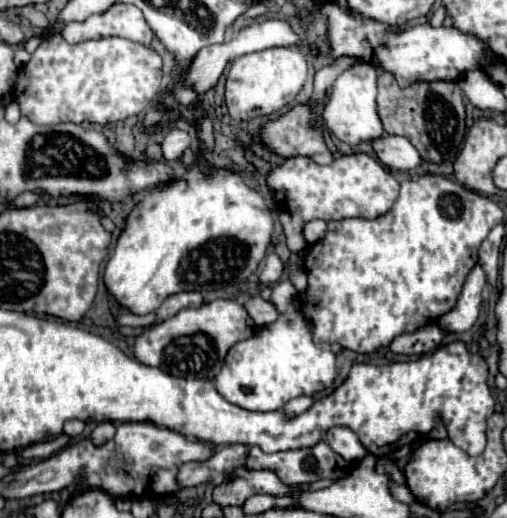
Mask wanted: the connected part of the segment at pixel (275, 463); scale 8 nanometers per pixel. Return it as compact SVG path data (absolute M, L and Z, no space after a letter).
M319 441L317 445L307 447L307 449L289 449L289 451L277 451L277 453L263 453L257 445L253 445L251 451L249 451L249 457L247 457L247 469L273 471L281 479L281 483L285 483L289 487L295 487L295 485L301 485L301 483L313 483L321 477L329 477L329 479L335 479L335 481L343 479L343 477L349 477L349 473L353 469L353 463L345 461L343 457L337 459L337 453L325 441Z

